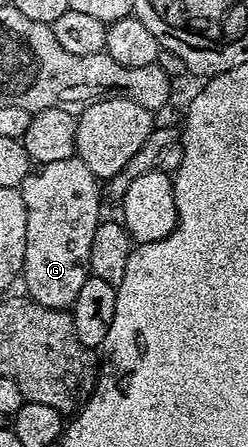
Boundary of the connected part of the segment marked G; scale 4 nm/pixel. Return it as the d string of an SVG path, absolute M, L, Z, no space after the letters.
M78 156L69 160L53 160L53 164L36 165L25 176L21 187L25 196L25 264L21 275L22 285L27 285L26 297L47 308L67 310L75 305L77 292L89 276L89 248L93 248L93 232L97 232L101 215L99 215L99 194L101 198L100 179L85 168Z

